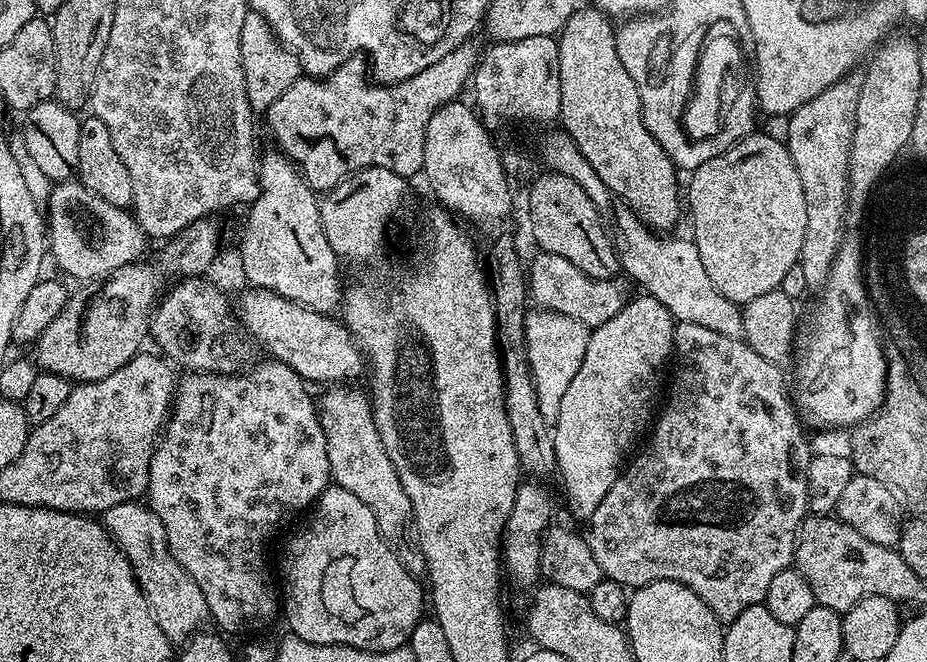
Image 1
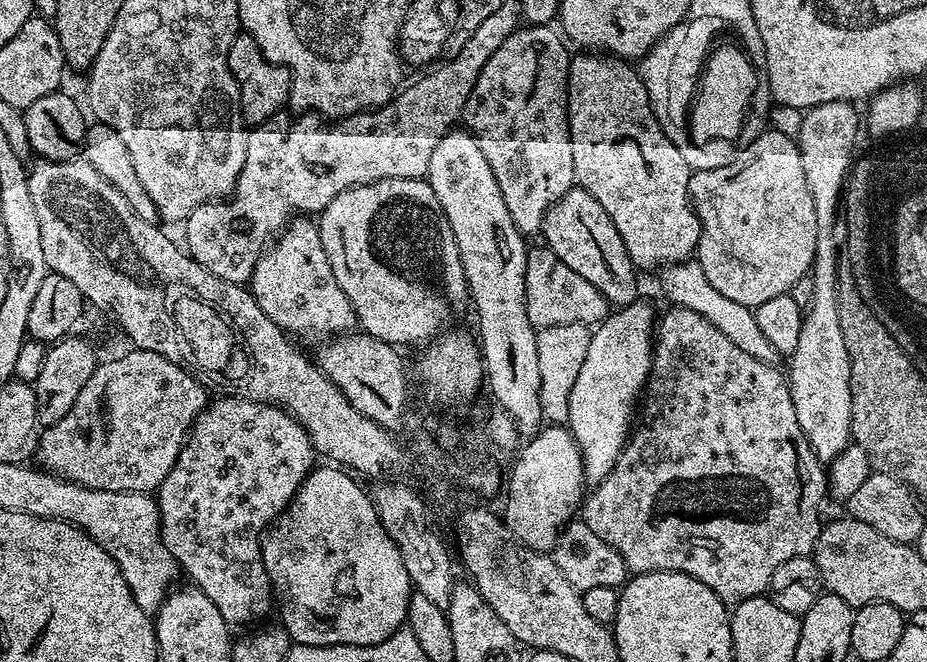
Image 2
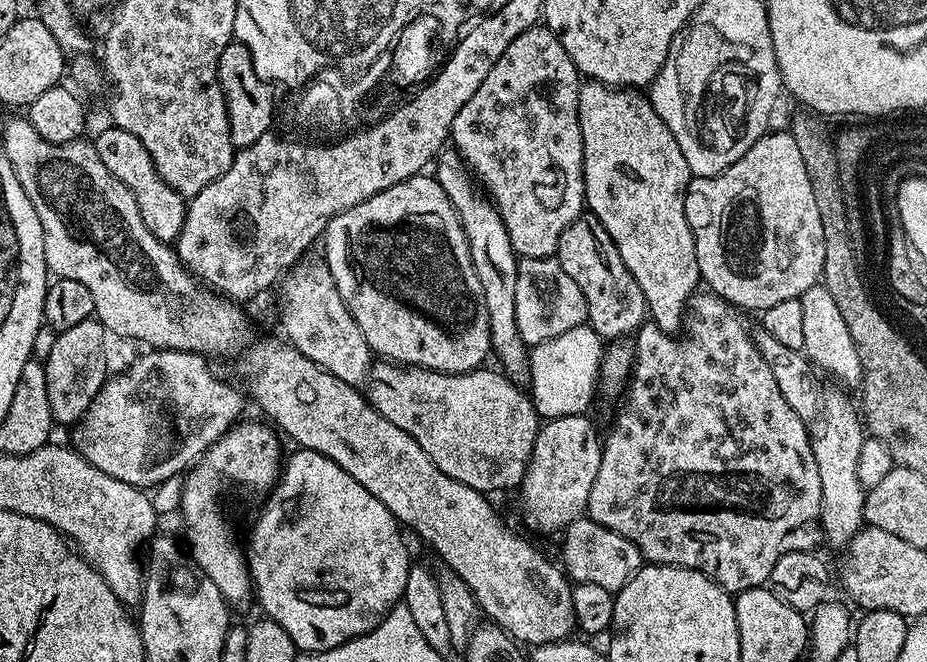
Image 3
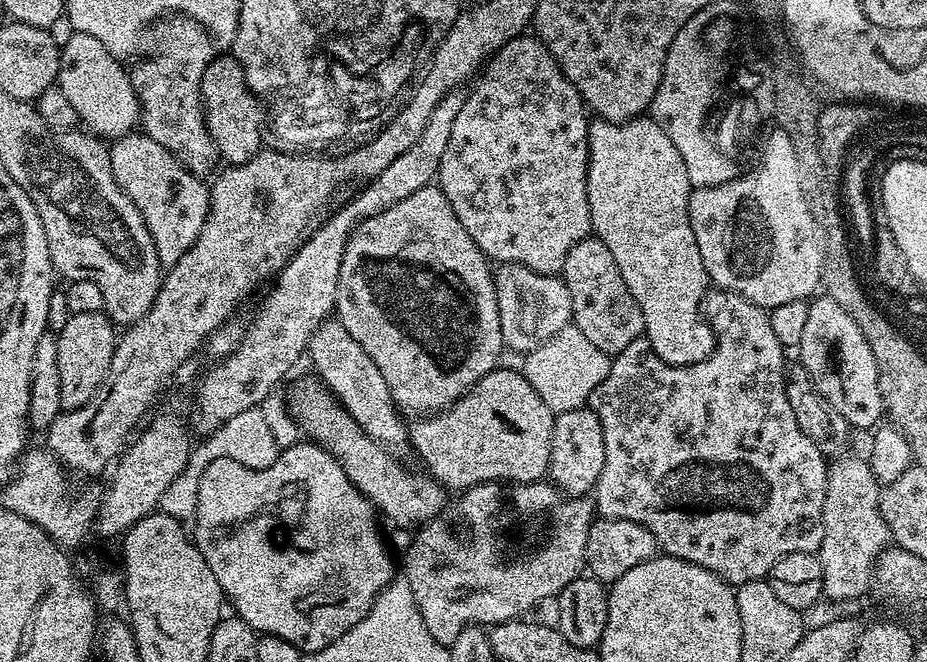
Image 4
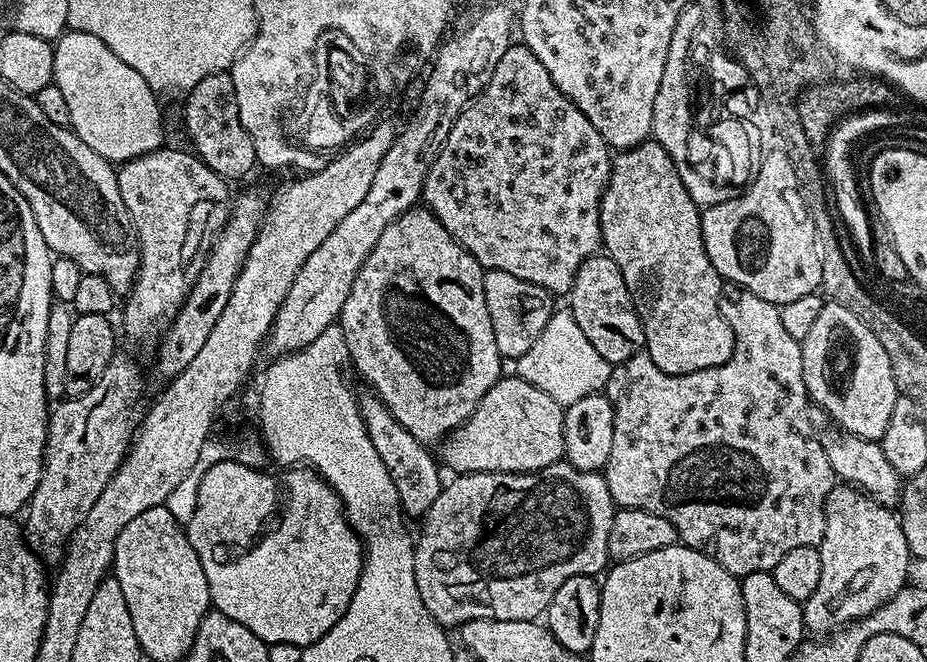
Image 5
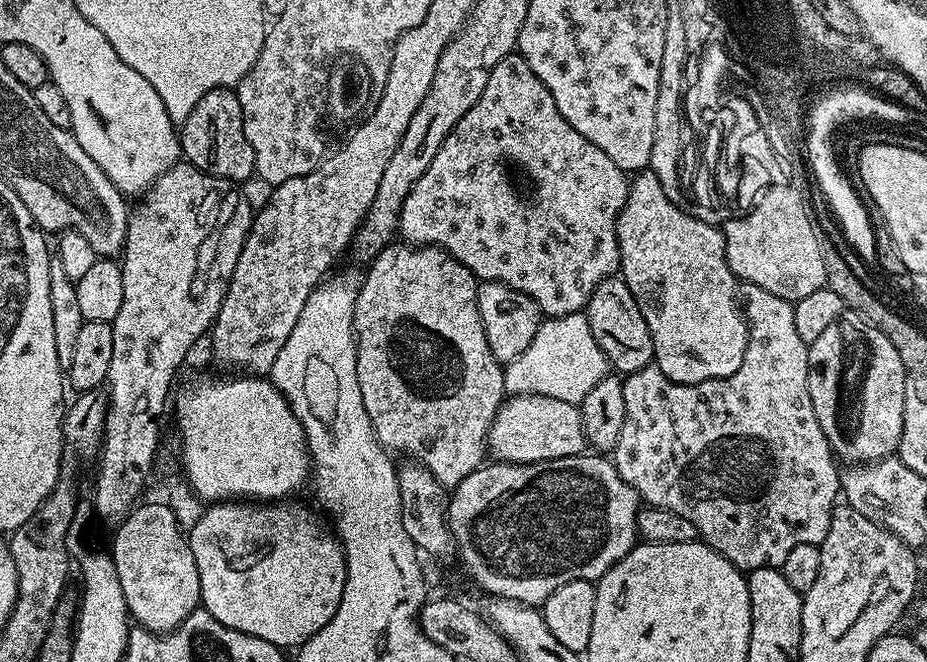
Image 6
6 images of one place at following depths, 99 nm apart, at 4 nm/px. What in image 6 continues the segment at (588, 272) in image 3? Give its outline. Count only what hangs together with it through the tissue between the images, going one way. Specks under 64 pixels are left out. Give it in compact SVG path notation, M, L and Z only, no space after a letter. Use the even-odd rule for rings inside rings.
M619 275L608 276L598 282L594 294L590 294L588 299L586 315L590 322L590 334L594 334L594 342L598 342L602 354L617 373L637 372L653 363L654 346L646 318L642 318L642 310L638 310L638 302L634 302L630 286L626 286Z

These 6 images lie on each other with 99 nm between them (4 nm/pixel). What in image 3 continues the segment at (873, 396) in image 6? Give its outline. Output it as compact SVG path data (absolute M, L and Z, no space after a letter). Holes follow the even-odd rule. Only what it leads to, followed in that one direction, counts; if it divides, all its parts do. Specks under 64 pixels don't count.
M821 282L810 286L810 290L806 290L799 299L802 302L804 355L821 373L824 371L826 375L833 376L837 385L848 390L855 389L863 376L863 365L833 296Z

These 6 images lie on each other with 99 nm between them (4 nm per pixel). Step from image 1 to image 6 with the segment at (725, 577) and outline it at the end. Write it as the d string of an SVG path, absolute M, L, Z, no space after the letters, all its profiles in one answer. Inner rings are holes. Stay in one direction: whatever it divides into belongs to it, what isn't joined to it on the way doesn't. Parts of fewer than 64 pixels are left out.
M753 284L747 285L746 291L748 291L748 293L746 293L745 296L743 293L742 296L742 311L744 313L744 319L748 321L748 341L746 342L746 354L742 354L742 366L738 366L738 370L734 370L734 374L730 374L726 378L707 380L706 382L698 382L697 384L679 384L678 382L674 382L670 378L666 378L666 374L662 374L659 368L655 366L649 366L637 372L627 373L627 375L623 377L624 385L622 386L622 394L626 398L626 422L622 422L622 434L618 434L618 442L611 450L610 459L612 463L616 465L618 474L622 474L622 482L626 482L635 492L639 492L640 499L645 505L661 508L662 510L674 510L674 514L682 514L682 518L686 518L688 522L694 522L697 537L699 537L703 543L709 544L718 554L722 554L735 568L749 573L755 568L783 569L786 557L790 554L790 550L794 550L794 546L802 546L803 544L819 546L830 530L832 509L837 507L841 490L840 468L838 467L837 457L834 455L831 446L828 445L826 434L822 434L822 426L818 426L818 418L814 414L814 402L810 402L810 386L808 385L808 344L802 342L802 337L798 334L797 327L794 326L793 301L787 300L786 298L778 298L778 294L770 294L770 290L762 290L762 286L754 286Z

